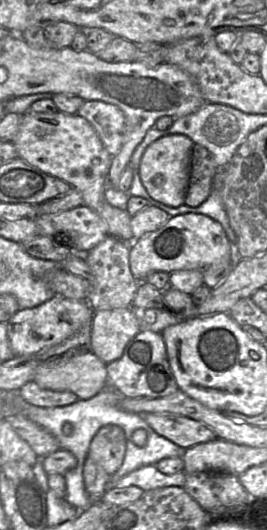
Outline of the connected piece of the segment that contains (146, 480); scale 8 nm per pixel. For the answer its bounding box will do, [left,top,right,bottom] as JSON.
[109,465,186,491]

